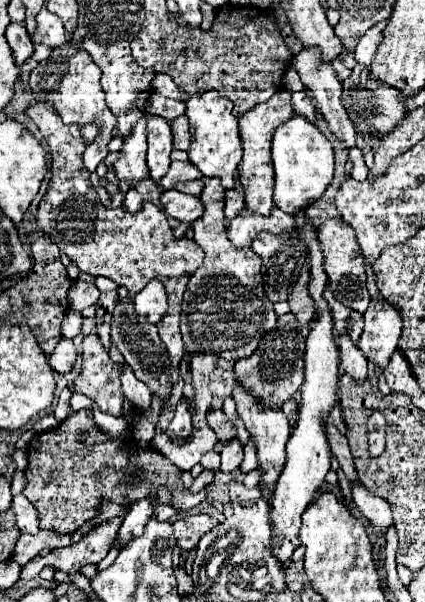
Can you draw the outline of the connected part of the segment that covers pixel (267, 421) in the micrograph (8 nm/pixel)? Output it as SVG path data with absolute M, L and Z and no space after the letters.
M234 384L234 392L232 392L232 398L236 402L236 410L238 410L238 416L242 418L246 430L250 432L250 438L254 442L254 448L256 448L256 456L258 456L258 464L262 468L262 476L260 476L260 482L258 482L258 488L262 492L262 498L270 500L272 494L274 494L274 484L282 472L282 464L286 460L286 452L284 452L284 446L286 446L286 440L290 436L290 426L288 426L288 418L284 416L282 410L260 410L256 400L240 386L240 384Z

